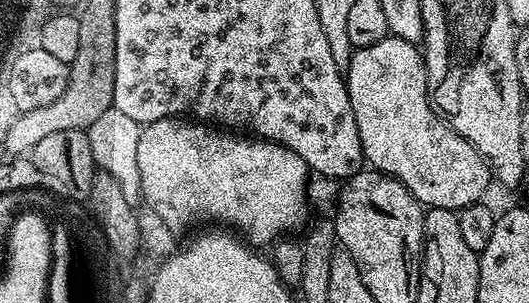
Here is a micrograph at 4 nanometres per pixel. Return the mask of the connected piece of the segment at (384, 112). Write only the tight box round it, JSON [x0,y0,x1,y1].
[344,37,492,212]

